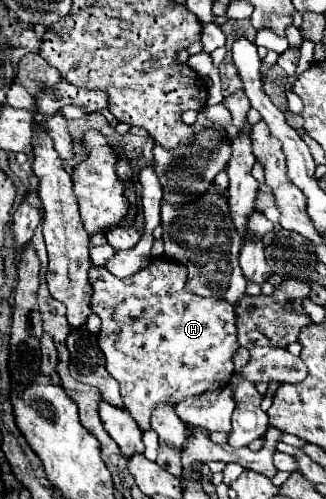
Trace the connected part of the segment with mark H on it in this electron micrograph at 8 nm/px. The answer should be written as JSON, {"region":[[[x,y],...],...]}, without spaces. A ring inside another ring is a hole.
{"region":[[[161,256],[153,258],[149,266],[127,278],[113,276],[105,266],[91,266],[89,282],[93,284],[91,310],[103,322],[99,330],[99,346],[107,358],[107,370],[121,384],[123,404],[143,432],[151,428],[151,414],[159,404],[177,408],[177,402],[185,398],[197,398],[207,390],[219,390],[229,384],[233,376],[233,354],[239,348],[235,308],[225,300],[201,298],[185,292],[185,266]]]}

